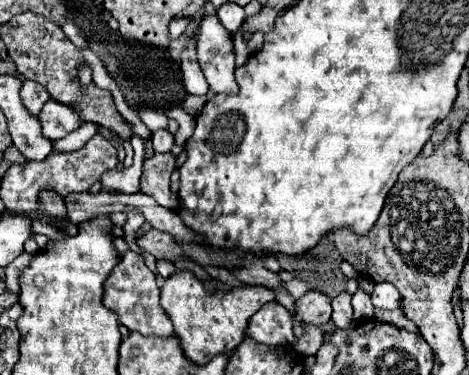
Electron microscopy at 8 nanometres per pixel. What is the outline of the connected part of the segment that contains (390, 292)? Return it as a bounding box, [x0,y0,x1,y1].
[372,283,400,309]

